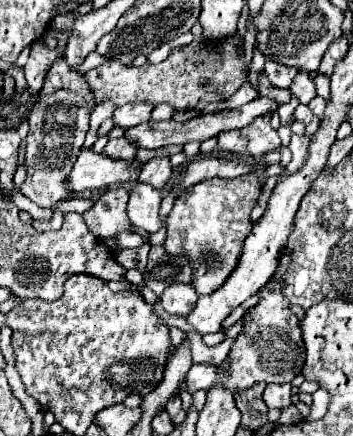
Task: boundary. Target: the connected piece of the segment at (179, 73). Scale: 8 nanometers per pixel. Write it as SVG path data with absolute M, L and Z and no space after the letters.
M234 34L222 40L204 40L196 38L192 44L178 46L170 52L170 56L160 62L144 62L142 66L126 66L118 60L106 60L102 66L90 70L86 80L94 92L96 104L102 100L112 100L116 106L128 102L150 102L160 104L166 102L176 108L176 112L188 112L198 106L206 92L216 92L222 96L232 96L246 80L248 66L244 60L244 40Z

